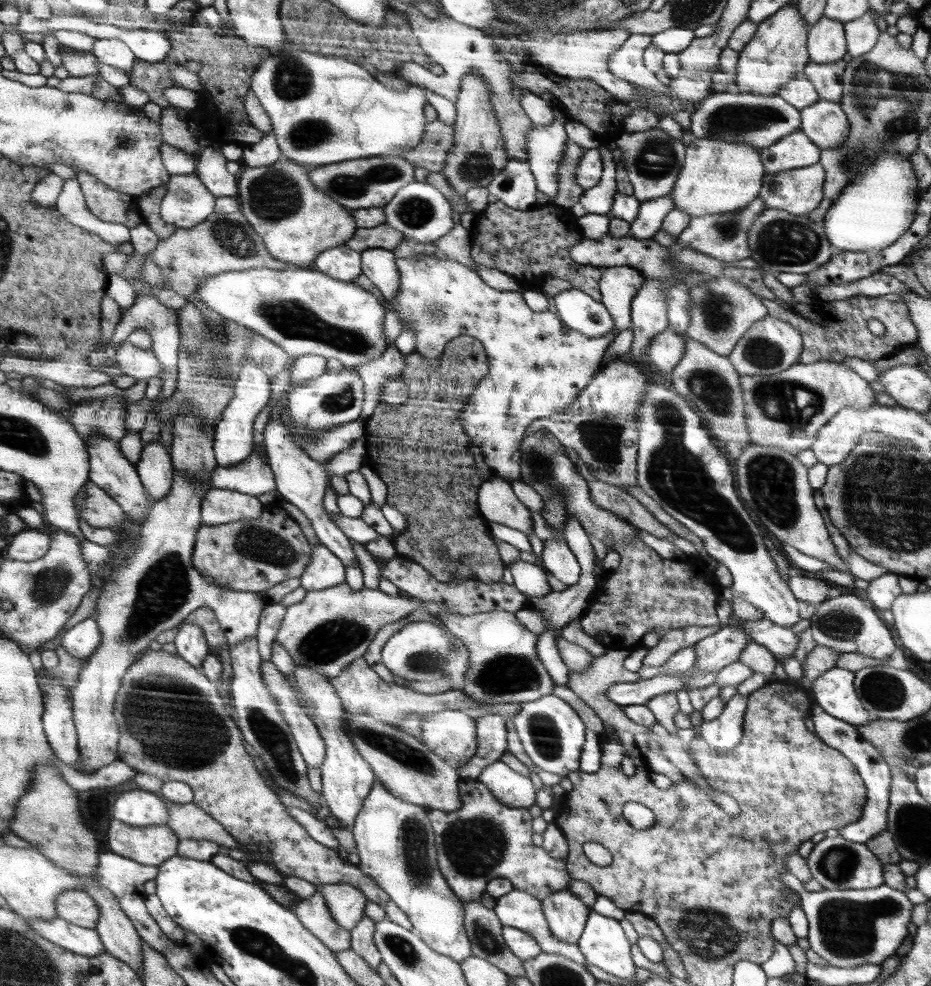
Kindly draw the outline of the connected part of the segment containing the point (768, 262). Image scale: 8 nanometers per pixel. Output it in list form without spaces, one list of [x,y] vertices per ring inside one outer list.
[[[768,209],[752,223],[748,244],[751,258],[760,264],[760,269],[777,277],[780,272],[807,274],[828,262],[834,254],[826,238],[822,221],[812,221],[807,215],[794,215],[784,210]]]

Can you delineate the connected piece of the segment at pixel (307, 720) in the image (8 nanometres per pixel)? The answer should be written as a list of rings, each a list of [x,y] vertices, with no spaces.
[[[271,660],[262,662],[263,680],[268,686],[268,692],[276,698],[276,705],[283,713],[295,743],[302,753],[303,760],[308,768],[320,770],[326,754],[326,741],[320,736],[319,729],[304,709],[298,704],[292,688],[288,686],[289,677],[276,668]]]

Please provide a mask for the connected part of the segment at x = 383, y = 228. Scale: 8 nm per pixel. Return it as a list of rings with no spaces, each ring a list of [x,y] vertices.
[[[384,223],[380,224],[379,227],[357,230],[355,235],[345,245],[361,253],[371,248],[385,248],[393,251],[398,248],[405,238],[403,232]]]

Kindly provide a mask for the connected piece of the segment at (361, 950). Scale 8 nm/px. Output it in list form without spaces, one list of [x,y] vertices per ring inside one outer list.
[[[364,916],[351,930],[351,949],[359,954],[373,969],[383,963],[382,953],[375,944],[375,922]]]

